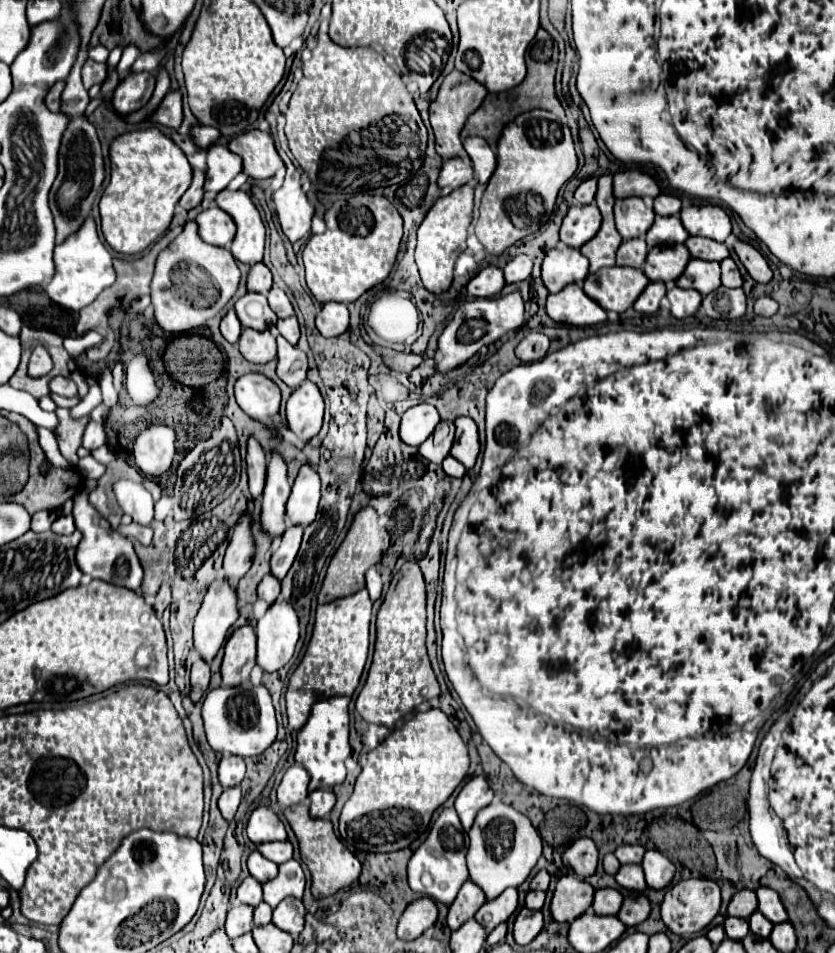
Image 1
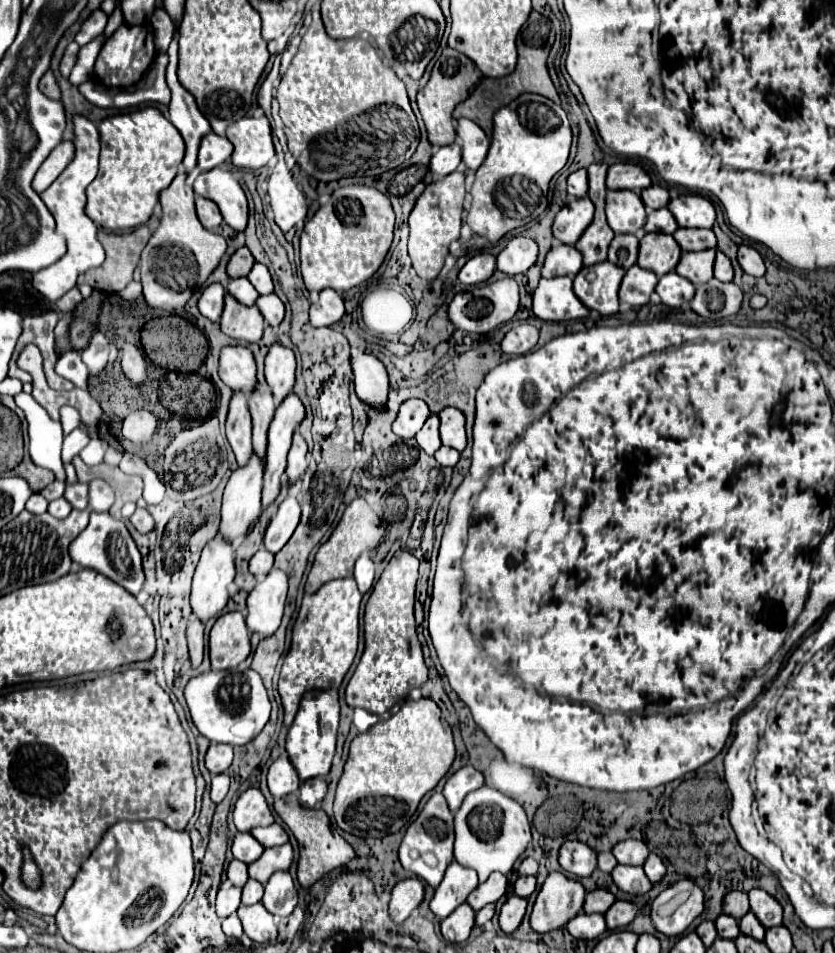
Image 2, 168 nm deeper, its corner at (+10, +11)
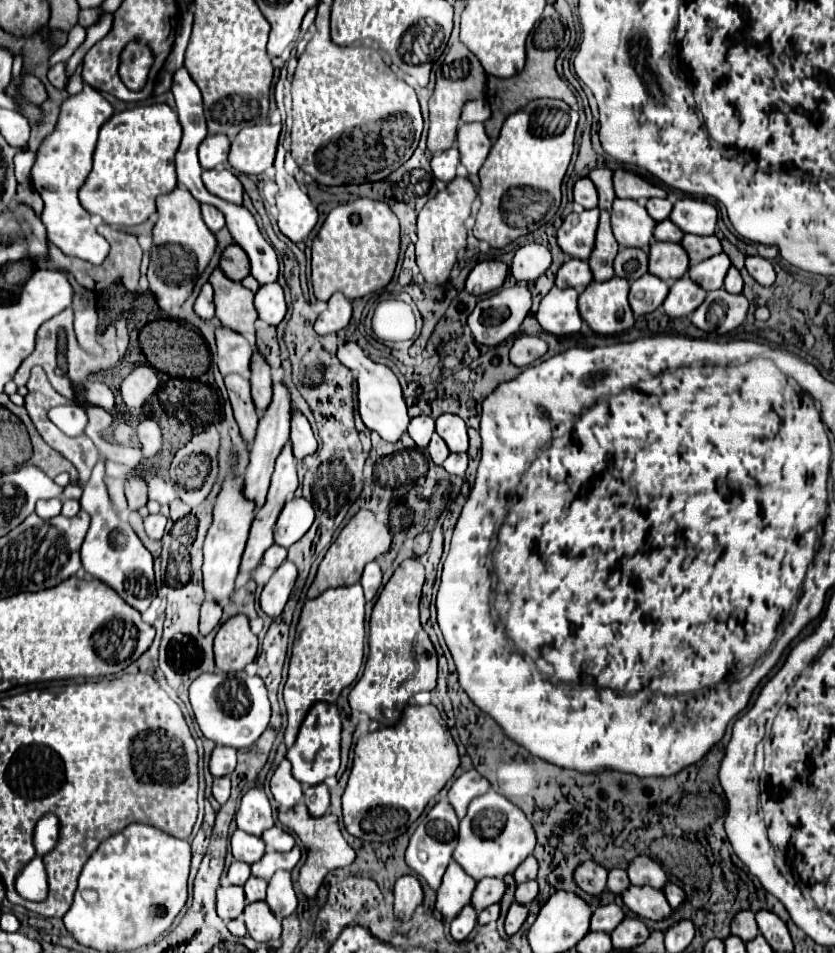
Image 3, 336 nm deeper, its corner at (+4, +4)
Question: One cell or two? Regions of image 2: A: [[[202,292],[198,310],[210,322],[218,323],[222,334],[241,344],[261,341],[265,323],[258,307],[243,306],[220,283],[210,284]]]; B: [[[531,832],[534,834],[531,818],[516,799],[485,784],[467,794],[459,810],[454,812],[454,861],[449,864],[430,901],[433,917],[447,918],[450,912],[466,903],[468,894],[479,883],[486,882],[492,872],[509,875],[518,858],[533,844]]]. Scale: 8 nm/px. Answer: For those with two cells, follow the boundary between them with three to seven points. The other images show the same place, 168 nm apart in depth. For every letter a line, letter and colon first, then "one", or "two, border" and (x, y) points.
A: two, border (226, 293), (224, 295), (224, 306), (217, 320), (218, 322)
B: two, border (454, 861), (456, 860), (464, 867), (470, 867), (480, 882)

